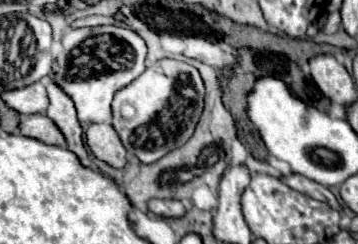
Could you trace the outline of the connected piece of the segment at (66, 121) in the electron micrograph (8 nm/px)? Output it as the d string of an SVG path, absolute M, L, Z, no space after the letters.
M51 79L47 83L47 95L49 95L49 109L47 115L57 123L57 127L63 131L69 149L79 155L79 161L83 165L91 165L89 163L89 153L83 145L83 129L81 123L77 119L77 109L73 99Z

